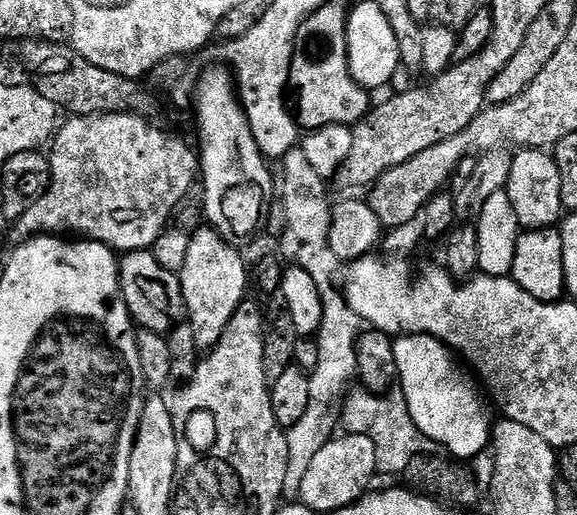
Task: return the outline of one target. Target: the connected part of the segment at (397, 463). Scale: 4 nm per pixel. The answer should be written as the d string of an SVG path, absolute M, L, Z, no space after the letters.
M361 388L354 389L349 391L341 407L340 422L343 427L346 425L345 433L368 436L368 440L376 444L379 475L401 475L408 468L410 461L417 454L423 453L428 446L427 438L422 435L420 428L416 428L412 420L412 412L408 412L406 397L401 392L373 394Z

